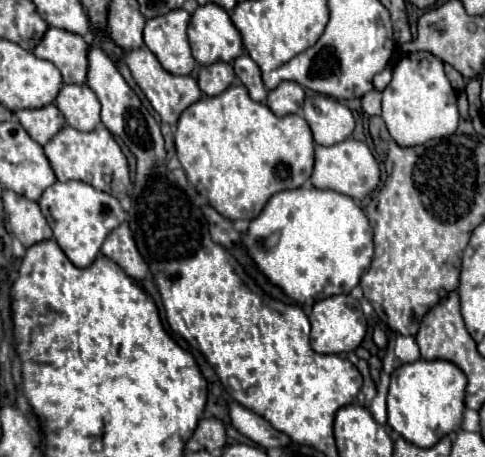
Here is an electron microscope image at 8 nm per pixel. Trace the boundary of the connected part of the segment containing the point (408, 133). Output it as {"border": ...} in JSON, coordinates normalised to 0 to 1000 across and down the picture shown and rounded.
{"border":[[[854,112],[837,116],[816,138],[808,177],[788,204],[788,260],[825,322],[854,322],[887,304],[928,300],[940,291],[948,260],[940,199],[915,160],[915,138],[899,120],[882,112]]]}

